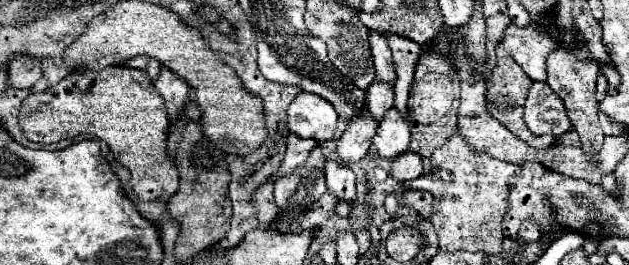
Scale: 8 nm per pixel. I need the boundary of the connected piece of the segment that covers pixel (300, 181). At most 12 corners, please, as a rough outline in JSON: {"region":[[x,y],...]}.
{"region":[[324,154],[274,182],[274,230],[302,232],[310,204],[326,192]]}

